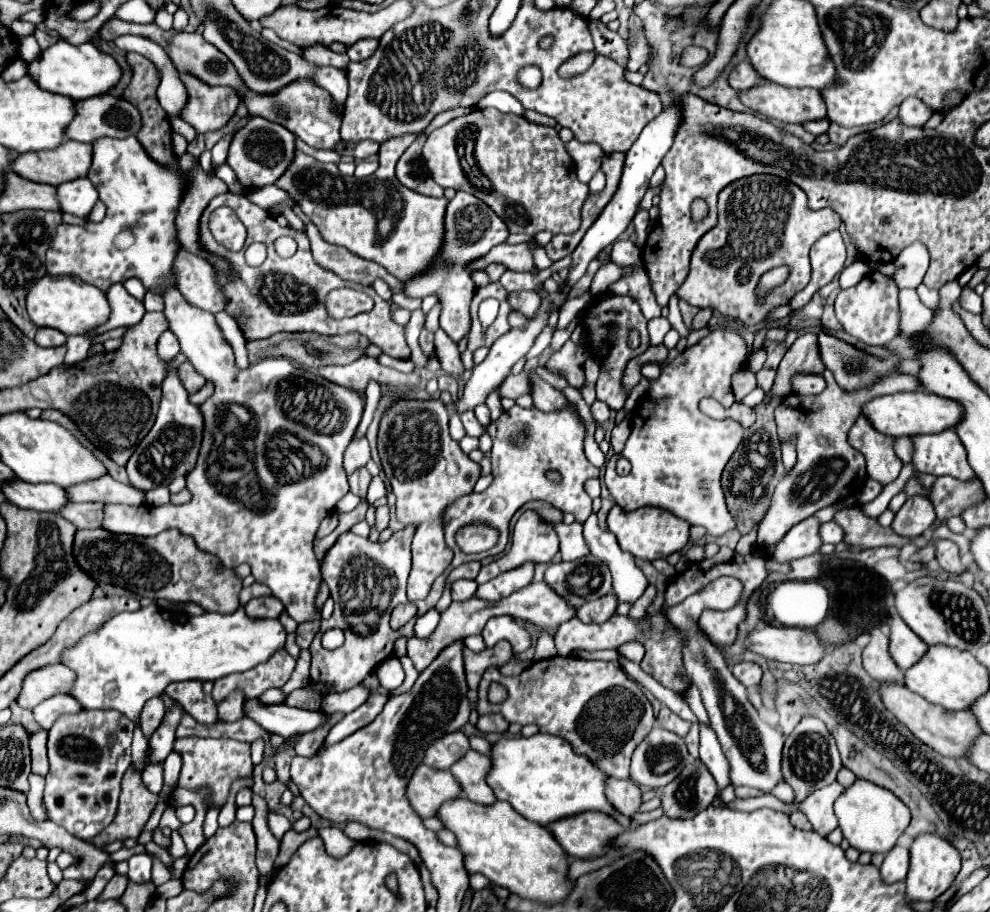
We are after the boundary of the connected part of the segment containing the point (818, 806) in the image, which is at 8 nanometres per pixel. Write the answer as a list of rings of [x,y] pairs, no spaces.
[[[836,781],[836,783],[830,783],[828,787],[814,791],[812,795],[808,795],[808,799],[804,799],[804,803],[800,803],[800,809],[810,819],[818,835],[828,837],[838,827],[832,805],[842,793],[844,793],[844,787]]]

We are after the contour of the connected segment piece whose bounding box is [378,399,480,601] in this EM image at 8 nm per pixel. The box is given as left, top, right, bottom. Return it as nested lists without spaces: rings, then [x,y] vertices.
[[[398,399],[380,419],[378,455],[396,495],[396,517],[404,525],[416,523],[412,541],[412,571],[408,579],[408,599],[424,599],[430,585],[452,561],[452,551],[444,541],[440,511],[462,495],[472,493],[480,477],[480,465],[460,449],[448,433],[448,411],[440,399]]]

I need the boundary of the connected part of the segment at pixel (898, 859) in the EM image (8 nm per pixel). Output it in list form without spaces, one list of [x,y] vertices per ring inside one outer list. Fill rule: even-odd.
[[[896,845],[886,853],[886,859],[880,867],[880,875],[886,883],[904,881],[908,875],[908,865],[910,865],[910,849]]]

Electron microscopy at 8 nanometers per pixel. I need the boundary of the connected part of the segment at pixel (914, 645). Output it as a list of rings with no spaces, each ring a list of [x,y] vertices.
[[[898,613],[890,615],[890,657],[900,669],[912,667],[920,655],[928,649],[922,639],[910,631],[910,627],[900,619]]]

